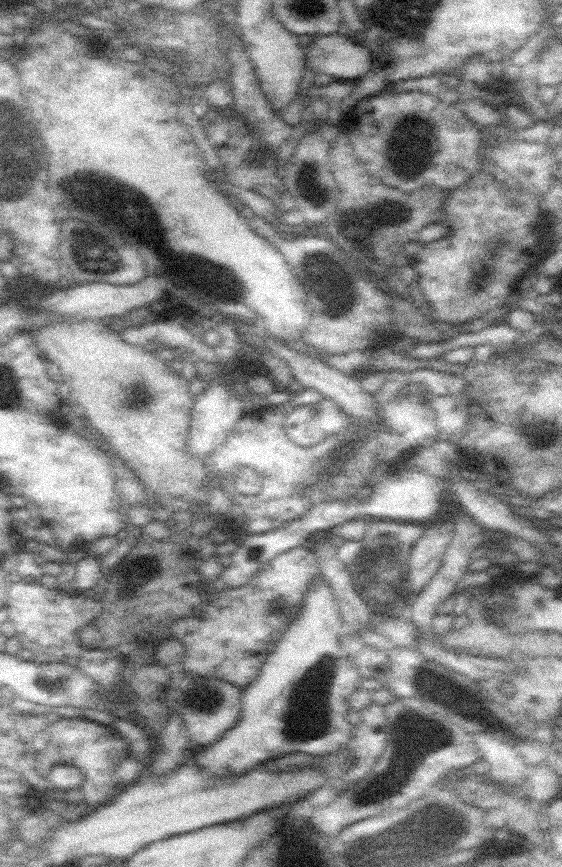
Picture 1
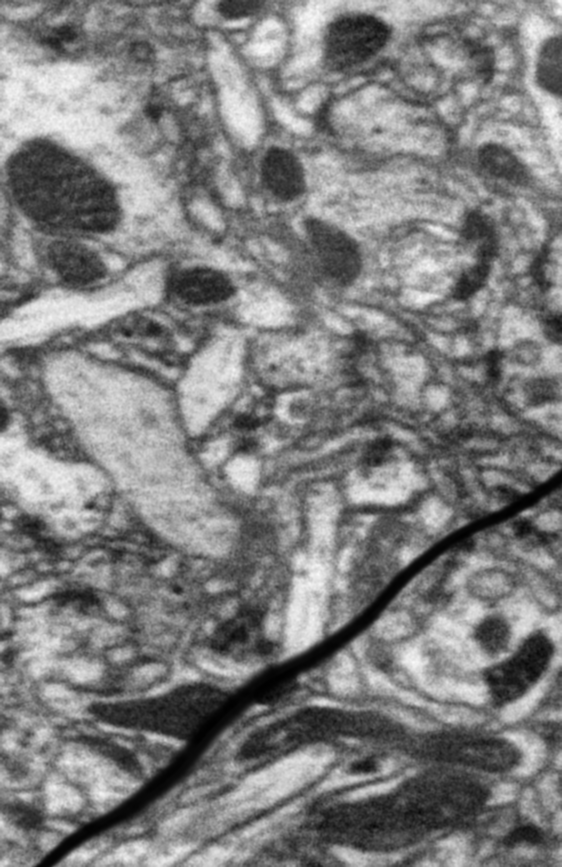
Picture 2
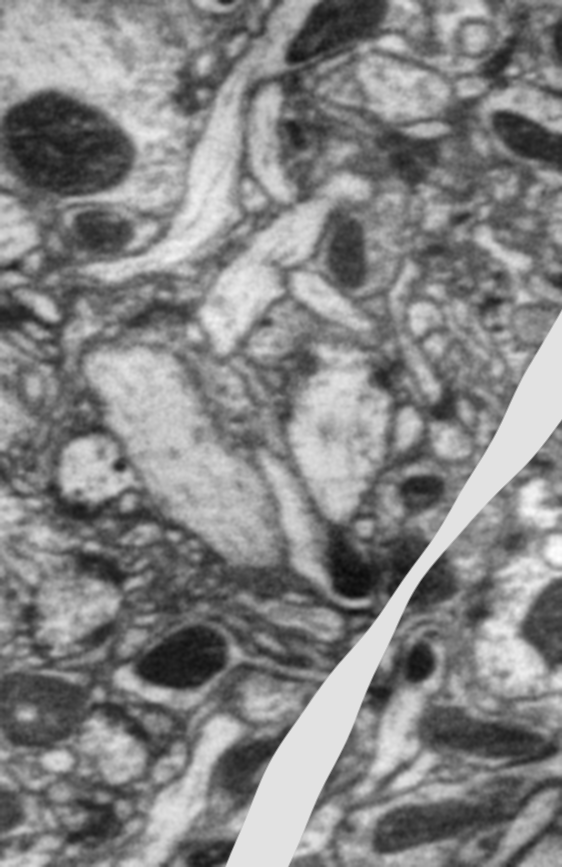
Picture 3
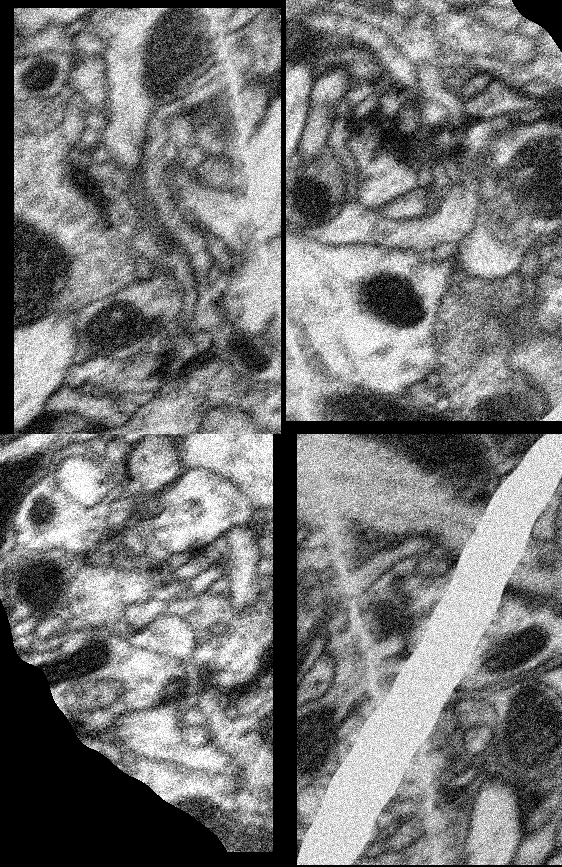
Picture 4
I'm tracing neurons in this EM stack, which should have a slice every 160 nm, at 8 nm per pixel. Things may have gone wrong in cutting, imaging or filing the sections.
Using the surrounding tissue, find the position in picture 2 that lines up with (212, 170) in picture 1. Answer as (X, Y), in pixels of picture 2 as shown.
(177, 170)

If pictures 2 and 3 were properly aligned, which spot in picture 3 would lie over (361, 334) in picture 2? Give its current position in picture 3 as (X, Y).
(372, 298)

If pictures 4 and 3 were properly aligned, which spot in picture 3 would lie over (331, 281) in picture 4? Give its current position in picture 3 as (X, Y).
(326, 360)

